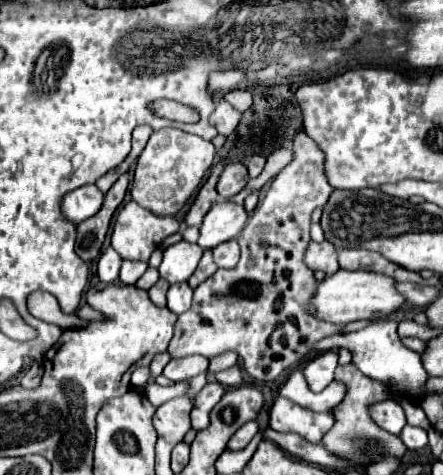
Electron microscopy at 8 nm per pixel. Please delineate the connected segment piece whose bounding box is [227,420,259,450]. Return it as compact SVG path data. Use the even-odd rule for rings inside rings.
M251 420L251 422L243 424L243 426L233 434L233 438L229 440L229 446L227 446L227 448L229 448L229 450L241 450L241 448L245 448L257 432L259 432L259 422L257 422L257 420Z

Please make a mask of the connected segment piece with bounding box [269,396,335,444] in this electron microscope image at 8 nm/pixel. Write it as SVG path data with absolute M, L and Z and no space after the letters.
M279 396L269 410L269 426L277 432L293 432L311 444L321 444L321 438L335 424L333 412L313 412L283 396Z

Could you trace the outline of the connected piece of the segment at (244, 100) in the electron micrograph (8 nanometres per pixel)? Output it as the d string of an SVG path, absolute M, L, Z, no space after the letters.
M231 90L225 94L225 100L239 112L245 112L251 106L251 94L247 90Z

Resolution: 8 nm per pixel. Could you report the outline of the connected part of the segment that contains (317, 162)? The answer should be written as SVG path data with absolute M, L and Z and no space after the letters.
M305 132L297 134L291 164L273 178L255 214L249 216L237 236L237 242L243 242L239 264L231 270L217 270L201 282L195 288L193 306L179 316L175 336L167 348L171 358L193 354L215 358L225 352L235 352L251 378L271 382L285 368L307 356L317 340L339 334L341 326L319 322L307 316L305 310L317 284L313 270L303 264L303 252L309 242L309 218L333 192L325 174L323 156Z

